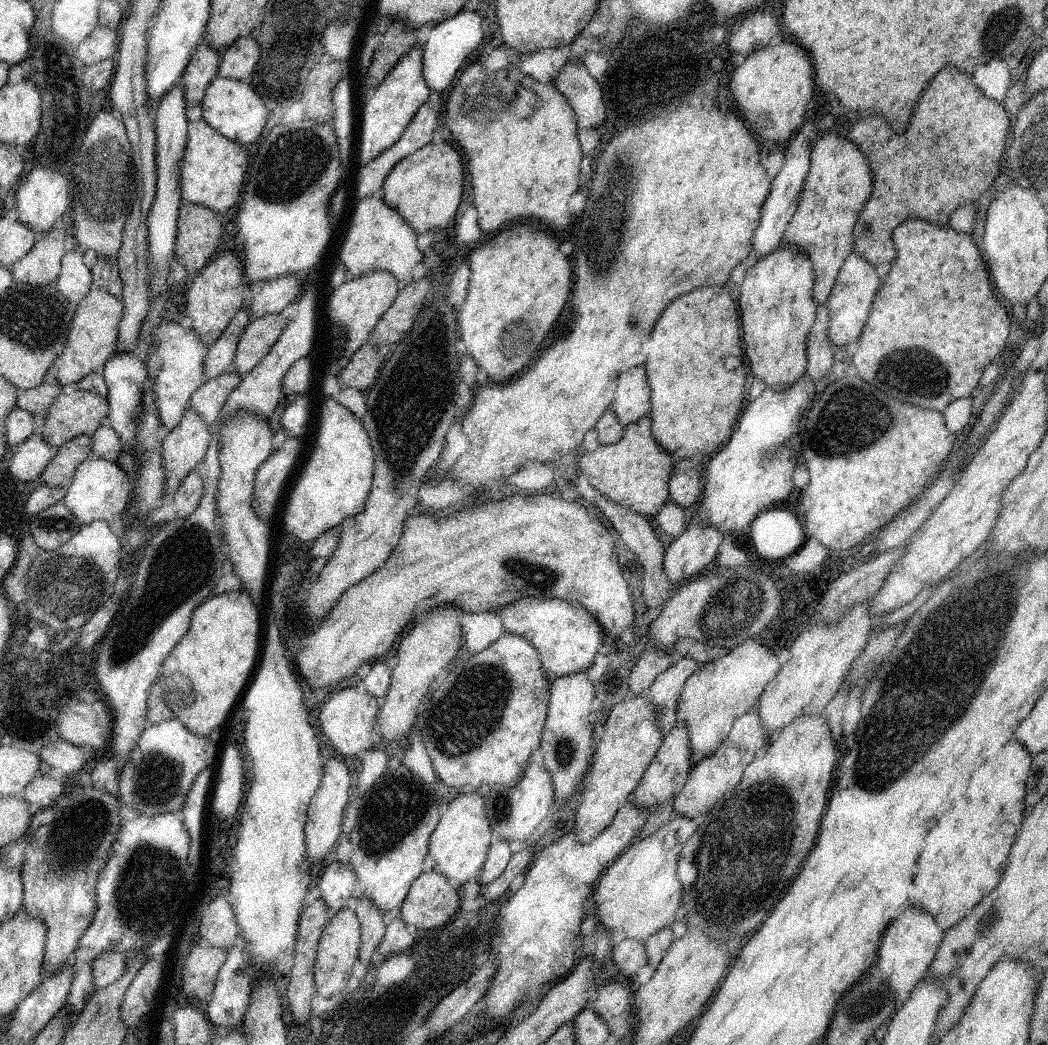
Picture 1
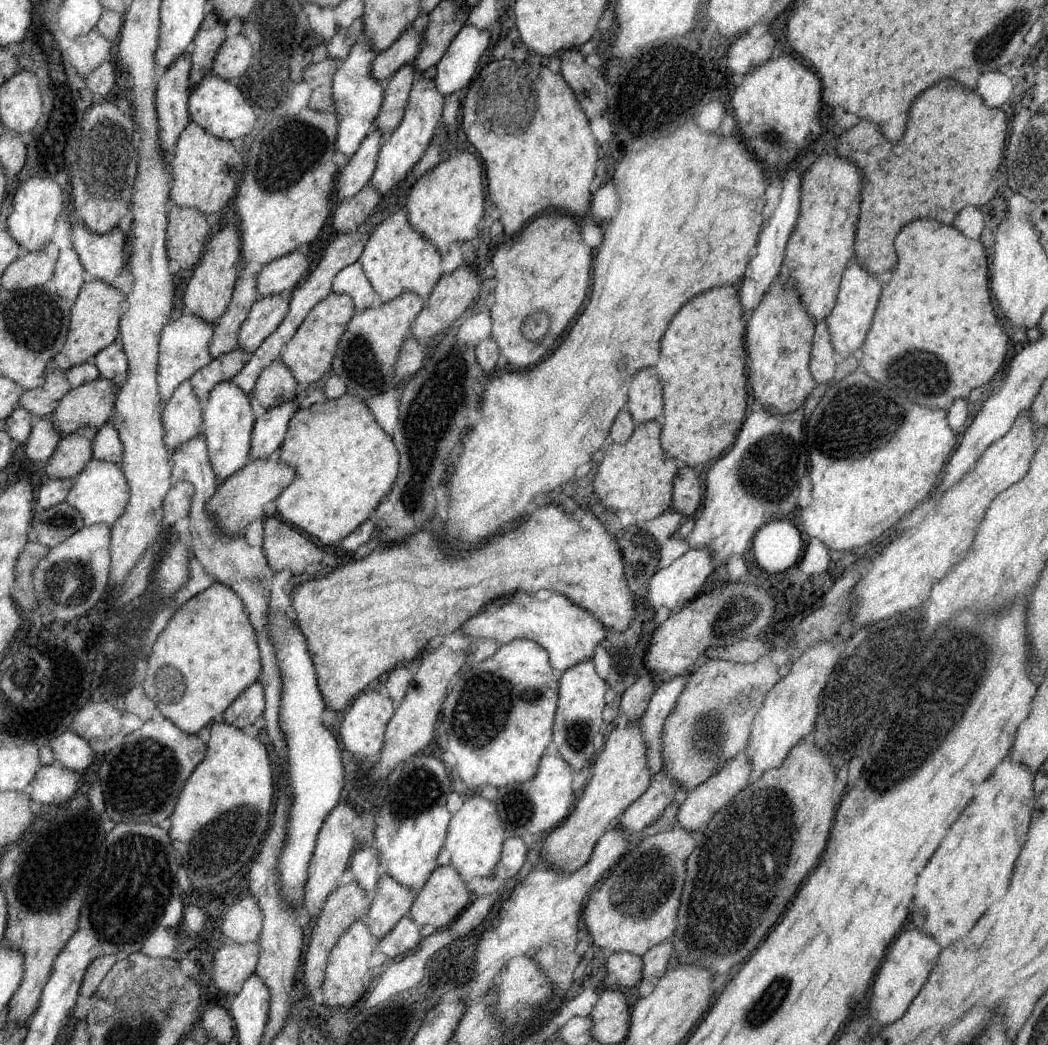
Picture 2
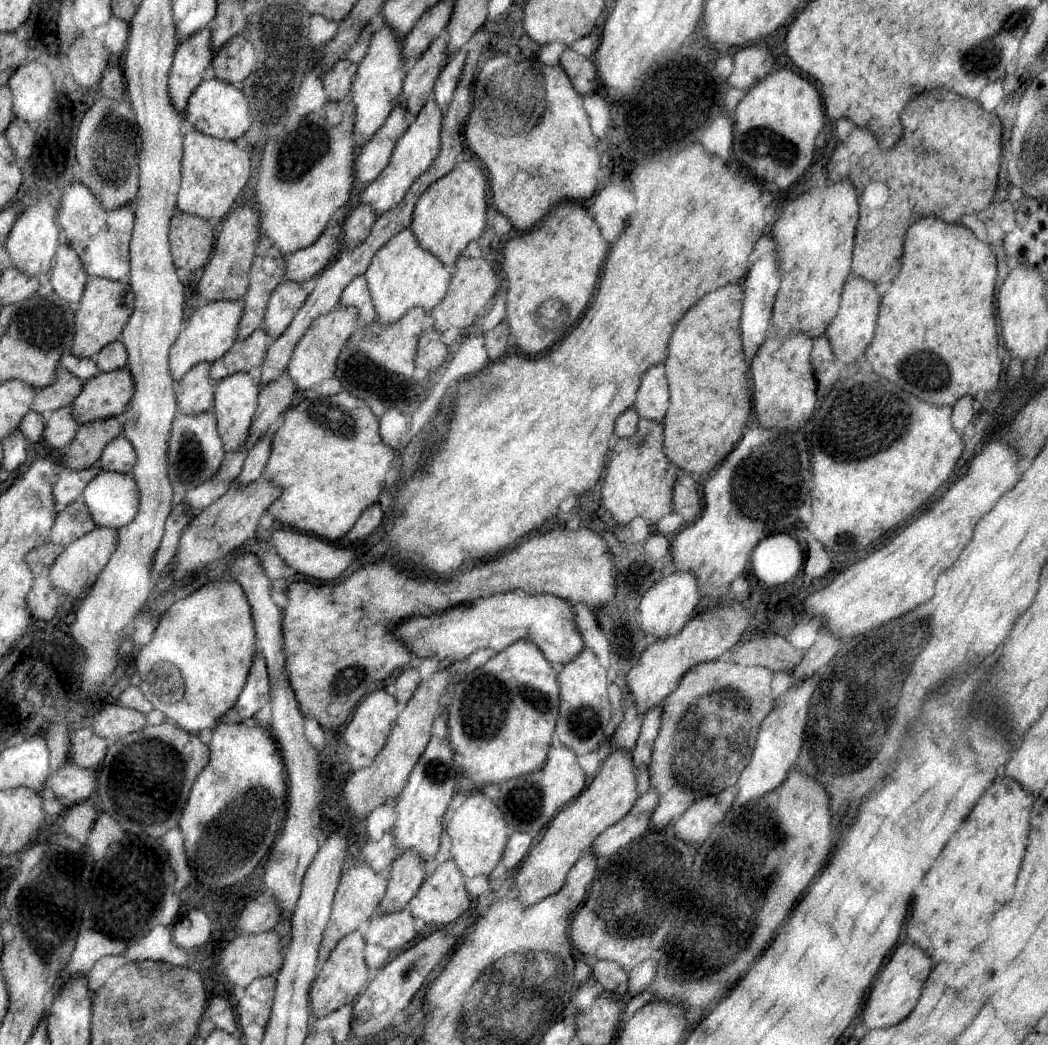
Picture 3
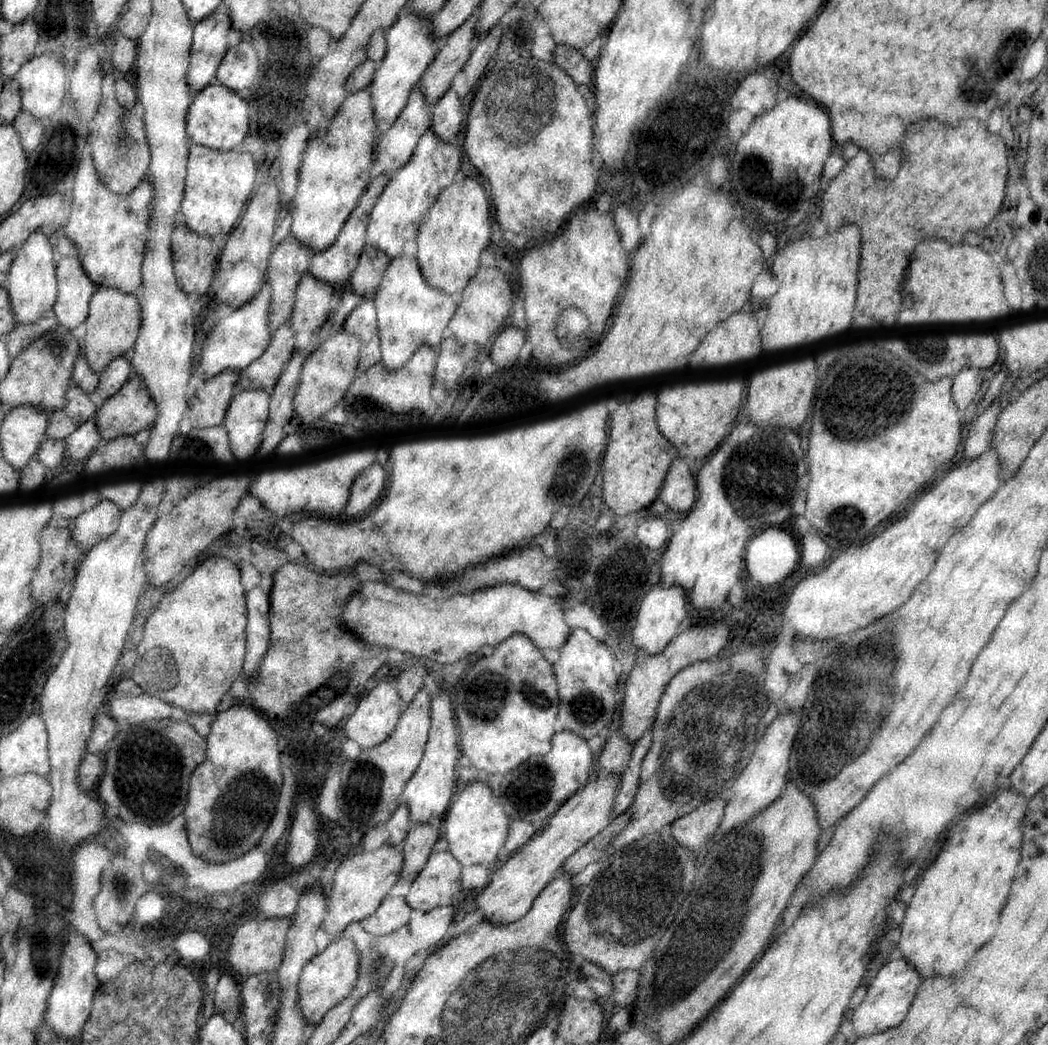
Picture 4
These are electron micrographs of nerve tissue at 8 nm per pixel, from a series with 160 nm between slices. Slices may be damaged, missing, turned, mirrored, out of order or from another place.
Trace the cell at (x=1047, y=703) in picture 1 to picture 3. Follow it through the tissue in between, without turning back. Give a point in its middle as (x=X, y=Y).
(x=1047, y=747)

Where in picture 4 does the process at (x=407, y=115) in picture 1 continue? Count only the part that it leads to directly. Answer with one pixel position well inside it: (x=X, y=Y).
(x=398, y=215)

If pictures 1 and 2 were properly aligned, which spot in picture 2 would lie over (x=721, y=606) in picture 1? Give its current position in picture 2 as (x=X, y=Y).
(x=725, y=607)

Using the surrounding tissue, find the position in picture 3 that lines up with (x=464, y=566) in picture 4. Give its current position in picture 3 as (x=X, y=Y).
(x=466, y=577)

